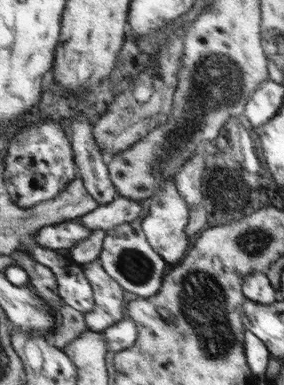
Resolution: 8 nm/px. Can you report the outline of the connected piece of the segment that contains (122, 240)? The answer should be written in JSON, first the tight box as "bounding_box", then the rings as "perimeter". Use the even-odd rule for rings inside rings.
{"bounding_box":[96,219,167,299],"perimeter":[[[138,219],[107,230],[96,260],[99,261],[104,272],[124,291],[132,293],[140,299],[155,296],[159,292],[162,272],[164,272],[167,263],[150,248]]]}

